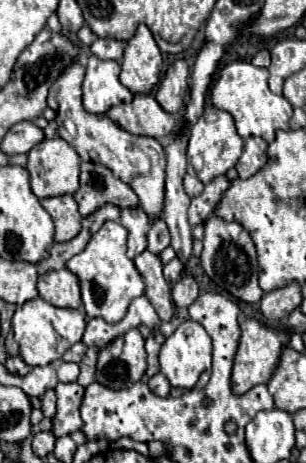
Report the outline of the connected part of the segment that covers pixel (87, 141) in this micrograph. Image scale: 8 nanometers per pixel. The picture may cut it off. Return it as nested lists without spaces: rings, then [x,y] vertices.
[[[75,63],[69,65],[63,75],[49,89],[49,107],[57,113],[59,135],[79,153],[83,161],[95,161],[109,167],[121,181],[125,181],[139,197],[139,209],[143,209],[151,221],[151,225],[163,213],[165,201],[165,151],[159,141],[153,137],[131,135],[115,125],[107,115],[87,113],[81,105],[81,83],[85,69]]]

